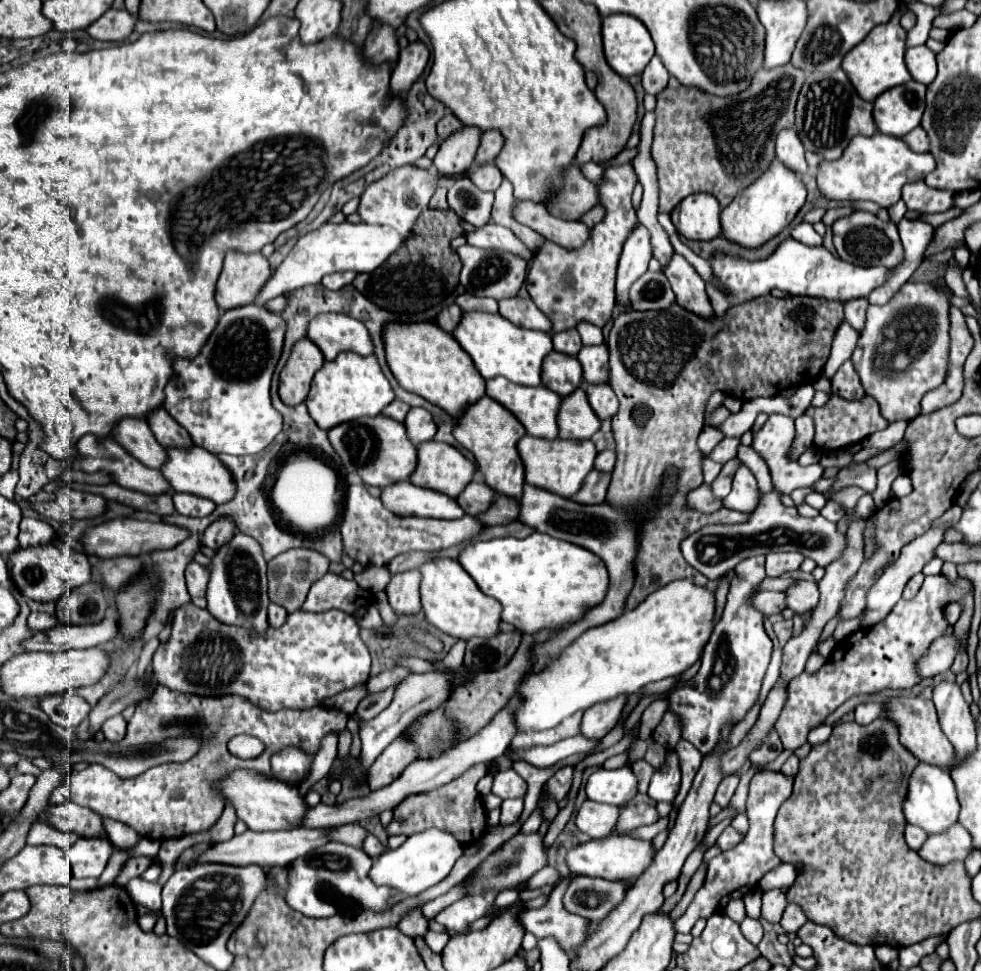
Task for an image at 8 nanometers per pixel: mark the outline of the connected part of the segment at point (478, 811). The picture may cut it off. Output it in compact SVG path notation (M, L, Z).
M478 763L474 767L470 767L466 773L462 773L462 777L456 777L454 781L450 781L448 785L440 785L438 789L430 791L430 793L418 793L418 795L408 795L402 803L398 803L394 807L394 819L392 823L386 827L388 835L414 835L426 829L442 829L446 833L452 833L460 845L470 847L476 841L480 841L486 835L486 807L476 791L476 783L488 773L488 763Z

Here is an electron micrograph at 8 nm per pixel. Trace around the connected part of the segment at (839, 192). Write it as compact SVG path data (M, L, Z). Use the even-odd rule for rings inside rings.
M876 133L872 137L854 137L838 161L822 161L818 167L818 189L828 199L862 199L888 209L900 199L900 191L906 183L924 181L934 169L936 159L930 153L914 153L902 139Z

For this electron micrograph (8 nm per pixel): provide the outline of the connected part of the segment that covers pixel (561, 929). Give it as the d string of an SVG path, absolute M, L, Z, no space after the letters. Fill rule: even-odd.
M574 874L565 878L550 893L546 905L518 913L518 923L524 927L524 931L534 933L538 939L552 935L568 953L572 951L574 945L578 945L584 939L588 927L588 919L568 913L562 903L562 897L572 877Z

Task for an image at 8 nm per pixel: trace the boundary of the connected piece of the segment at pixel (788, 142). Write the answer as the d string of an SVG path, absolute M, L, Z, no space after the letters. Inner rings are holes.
M784 129L784 131L778 133L778 137L776 137L776 157L800 175L808 167L806 159L804 159L802 141L800 141L800 137L794 129Z

